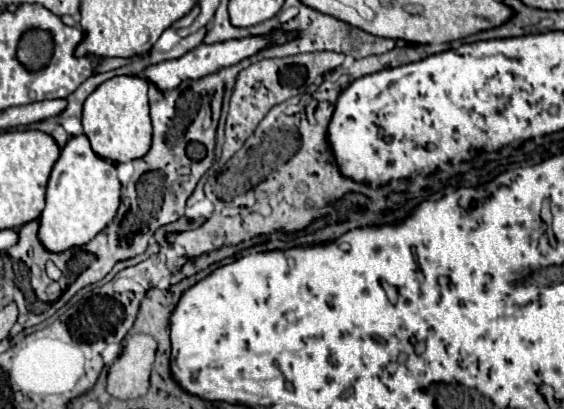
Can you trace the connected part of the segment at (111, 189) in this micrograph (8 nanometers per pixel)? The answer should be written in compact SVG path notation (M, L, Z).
M74 136L60 152L60 158L50 174L46 190L46 208L40 216L40 230L38 230L40 242L44 244L44 248L48 248L48 252L64 252L74 246L84 246L98 232L106 228L106 224L116 216L118 206L120 206L120 180L116 176L116 164L94 154L86 136Z

